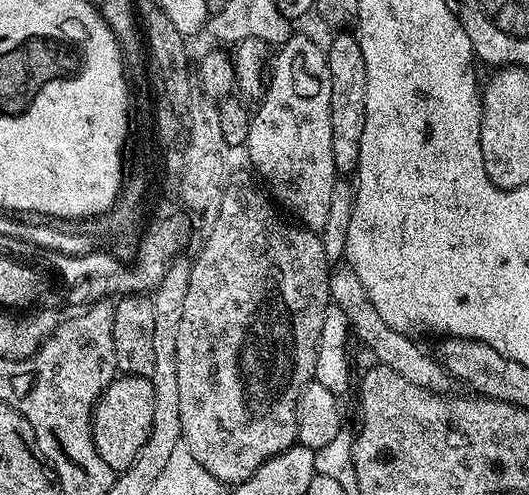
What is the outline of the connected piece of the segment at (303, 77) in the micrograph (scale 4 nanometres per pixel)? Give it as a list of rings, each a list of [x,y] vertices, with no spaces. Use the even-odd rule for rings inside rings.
[[[298,34],[282,43],[274,55],[273,65],[269,70],[269,85],[258,103],[259,111],[256,109],[251,119],[245,153],[251,157],[251,162],[255,165],[254,173],[267,181],[266,189],[273,198],[275,193],[274,201],[280,207],[283,205],[295,217],[292,219],[298,225],[322,232],[325,220],[329,220],[329,204],[333,200],[333,188],[337,177],[333,164],[333,132],[329,132],[329,64],[322,45],[318,46],[313,39]]]

